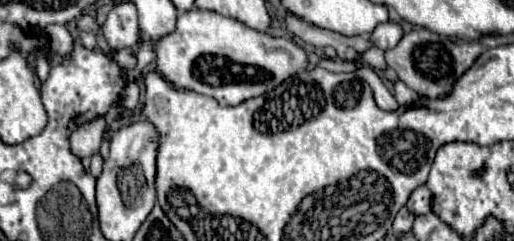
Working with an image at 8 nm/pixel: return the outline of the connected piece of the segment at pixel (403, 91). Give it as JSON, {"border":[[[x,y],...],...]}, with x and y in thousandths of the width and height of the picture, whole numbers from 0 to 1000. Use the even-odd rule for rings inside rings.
{"border":[[[770,344],[767,353],[767,402],[770,402],[770,419],[778,427],[778,436],[786,436],[786,444],[798,444],[798,436],[805,436],[809,419],[817,419],[821,411],[821,394],[813,394],[813,386],[805,386],[802,369],[794,369],[786,344]]]}

